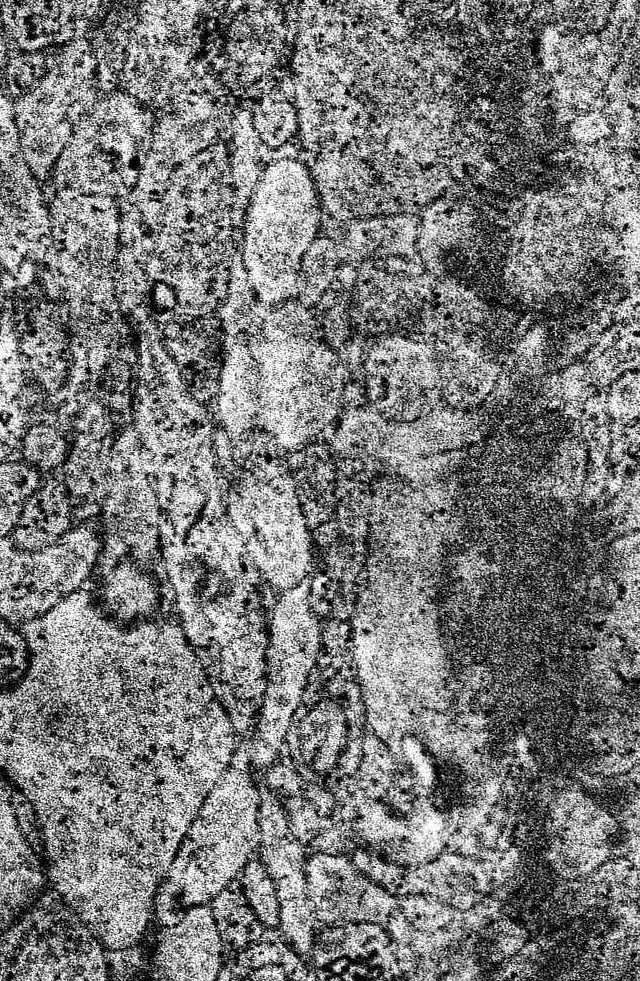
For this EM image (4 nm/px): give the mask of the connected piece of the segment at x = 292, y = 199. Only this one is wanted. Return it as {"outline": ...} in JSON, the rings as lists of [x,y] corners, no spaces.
{"outline":[[[280,158],[261,169],[258,184],[251,195],[247,208],[246,222],[241,233],[243,258],[240,264],[246,268],[247,276],[252,282],[259,301],[266,306],[280,306],[291,303],[296,296],[297,277],[301,261],[309,250],[311,243],[321,237],[322,222],[326,215],[321,206],[319,194],[307,166],[300,158]]]}

